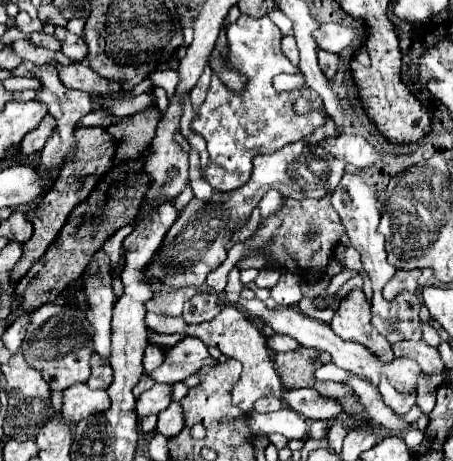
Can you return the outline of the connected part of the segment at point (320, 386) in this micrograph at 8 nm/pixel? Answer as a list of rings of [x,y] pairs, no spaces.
[[[300,348],[296,352],[278,354],[274,362],[286,388],[314,388],[322,396],[338,398],[338,388],[346,388],[346,384],[316,380],[314,358],[318,358],[318,354],[312,348]]]

